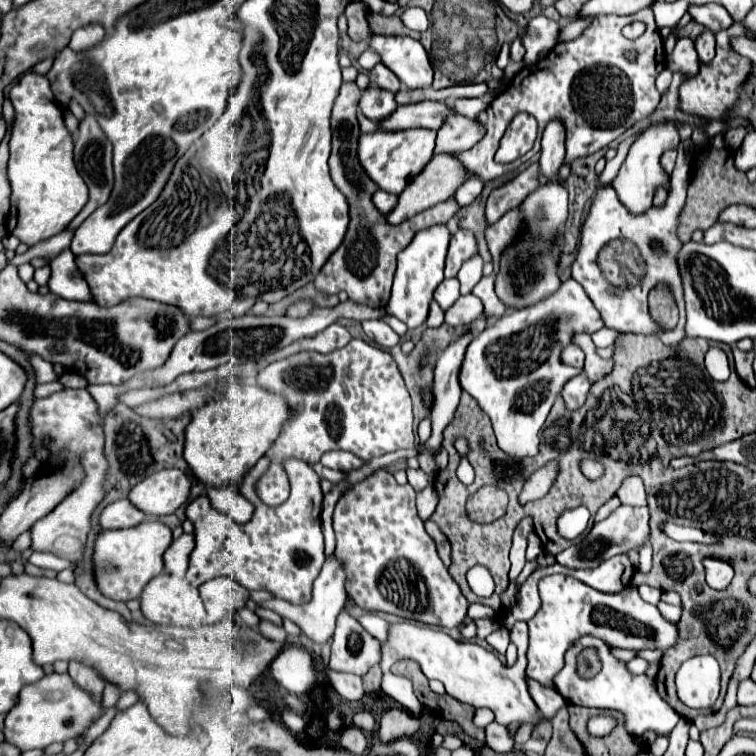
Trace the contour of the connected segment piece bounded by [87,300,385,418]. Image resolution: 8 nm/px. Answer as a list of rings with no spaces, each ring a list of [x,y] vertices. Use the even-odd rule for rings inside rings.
[[[346,300],[335,306],[335,308],[313,308],[303,318],[253,316],[253,314],[245,314],[241,318],[223,316],[223,318],[219,318],[217,324],[213,324],[207,330],[185,334],[175,344],[175,348],[171,350],[171,356],[167,358],[167,362],[163,366],[159,366],[159,370],[149,370],[147,374],[137,374],[135,378],[131,378],[131,382],[125,382],[123,386],[87,386],[87,390],[93,396],[93,400],[97,402],[99,416],[103,418],[113,406],[119,404],[119,396],[129,392],[129,390],[167,386],[181,374],[197,372],[197,370],[211,370],[211,368],[217,368],[221,364],[245,364],[245,362],[251,362],[251,360],[261,360],[263,356],[267,356],[267,354],[271,354],[275,350],[281,350],[281,348],[289,346],[291,342],[295,342],[299,338],[315,336],[317,332],[321,332],[327,326],[331,326],[337,318],[349,318],[362,322],[365,320],[377,320],[383,314],[385,314],[383,310],[375,310],[371,306],[363,306],[363,304]]]

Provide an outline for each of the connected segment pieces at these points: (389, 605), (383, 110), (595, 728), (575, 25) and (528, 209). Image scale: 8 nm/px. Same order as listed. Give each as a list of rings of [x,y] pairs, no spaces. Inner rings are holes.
[[[377,470],[373,476],[345,492],[345,496],[337,502],[333,528],[337,536],[335,554],[343,562],[347,574],[345,588],[357,606],[369,612],[389,612],[441,628],[459,628],[465,622],[469,602],[437,556],[435,542],[429,538],[423,528],[423,520],[417,516],[415,490],[409,484],[401,486],[391,472]]]
[[[367,86],[361,94],[359,108],[367,118],[371,118],[373,122],[379,122],[397,108],[397,102],[393,98],[393,92],[379,90],[375,86]]]
[[[597,714],[587,722],[587,730],[591,736],[609,736],[615,726],[617,726],[617,720],[607,714]]]
[[[575,18],[575,22],[573,20],[569,20],[569,22],[561,22],[561,30],[559,30],[559,42],[565,42],[565,40],[573,40],[573,38],[577,38],[587,26],[589,26],[589,22],[591,22],[591,18]]]
[[[553,182],[539,186],[533,194],[521,204],[523,218],[527,224],[527,234],[509,246],[501,258],[501,270],[495,276],[497,296],[505,306],[523,308],[551,296],[559,288],[557,276],[557,258],[551,254],[551,240],[557,234],[563,234],[565,220],[568,218],[568,190],[565,184]]]

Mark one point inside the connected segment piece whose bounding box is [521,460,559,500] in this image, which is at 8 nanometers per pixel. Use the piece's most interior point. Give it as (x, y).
(537, 485)

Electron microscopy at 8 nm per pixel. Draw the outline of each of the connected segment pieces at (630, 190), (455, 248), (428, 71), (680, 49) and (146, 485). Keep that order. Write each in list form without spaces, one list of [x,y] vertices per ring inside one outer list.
[[[665,120],[665,122],[659,122],[655,126],[649,126],[635,142],[633,146],[629,148],[629,154],[617,174],[617,178],[611,182],[619,194],[619,200],[633,212],[633,214],[643,214],[647,208],[651,208],[651,200],[653,200],[653,194],[659,186],[665,186],[669,188],[669,176],[665,174],[665,170],[661,168],[659,164],[659,158],[665,150],[671,150],[671,148],[677,148],[679,144],[679,134],[677,134],[677,128],[675,128],[675,122],[673,120]]]
[[[459,230],[451,236],[447,262],[445,262],[445,278],[457,276],[461,264],[469,260],[473,254],[477,254],[477,242],[471,230]]]
[[[373,36],[369,44],[401,84],[407,88],[431,86],[433,68],[419,40],[411,36]]]
[[[679,38],[673,52],[667,56],[667,68],[679,74],[697,74],[699,60],[695,52],[695,44],[689,38]]]
[[[167,468],[135,484],[129,494],[129,500],[147,516],[163,516],[173,514],[181,504],[187,502],[189,488],[191,482],[185,472]]]

